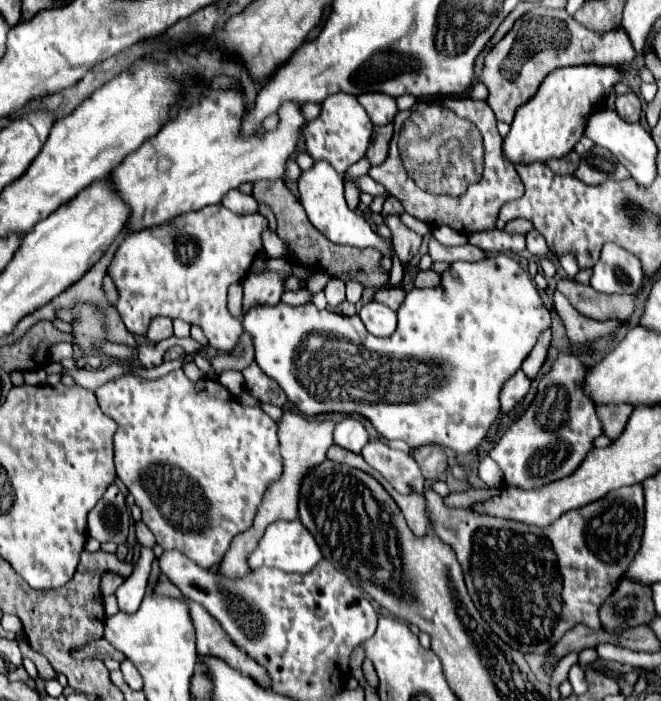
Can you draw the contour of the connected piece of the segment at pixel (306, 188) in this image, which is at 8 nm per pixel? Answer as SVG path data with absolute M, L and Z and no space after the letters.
M316 161L312 169L302 171L298 179L299 199L302 207L308 213L310 223L332 243L336 245L354 245L354 247L376 247L382 249L382 239L372 233L368 221L362 215L356 215L348 209L344 201L344 179L340 173L336 173L328 161Z

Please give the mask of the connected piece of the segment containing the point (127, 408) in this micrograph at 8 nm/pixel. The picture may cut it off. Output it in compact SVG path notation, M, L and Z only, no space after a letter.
M172 371L166 377L160 379L140 379L134 375L122 375L116 377L112 381L108 381L106 385L98 387L94 391L98 405L102 409L104 415L112 417L118 423L118 429L114 433L114 465L116 465L116 473L118 479L126 485L126 489L130 491L130 495L134 497L136 505L142 509L142 521L146 523L146 527L156 535L158 545L168 551L168 549L176 549L182 555L186 555L188 559L192 559L196 565L200 565L202 569L214 569L222 557L226 555L230 541L234 539L234 535L250 529L252 521L254 521L254 513L262 501L262 493L266 491L266 485L270 481L274 481L274 477L278 477L278 473L282 473L282 457L278 451L278 425L260 409L260 407L246 407L240 405L226 387L222 387L218 381L204 377L196 383L192 383L184 371Z

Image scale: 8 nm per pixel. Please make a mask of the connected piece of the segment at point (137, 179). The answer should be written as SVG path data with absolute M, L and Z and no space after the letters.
M212 89L198 103L180 109L174 121L168 121L158 135L128 155L110 175L122 199L132 207L126 231L142 231L172 221L180 213L220 203L230 189L242 183L284 179L286 161L296 153L302 127L308 123L300 105L284 103L278 109L278 127L262 137L242 137L244 113L242 89Z

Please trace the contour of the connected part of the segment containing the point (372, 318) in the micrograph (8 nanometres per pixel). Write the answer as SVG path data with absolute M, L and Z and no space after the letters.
M370 301L362 307L358 315L374 337L390 337L396 329L396 313L382 303Z

